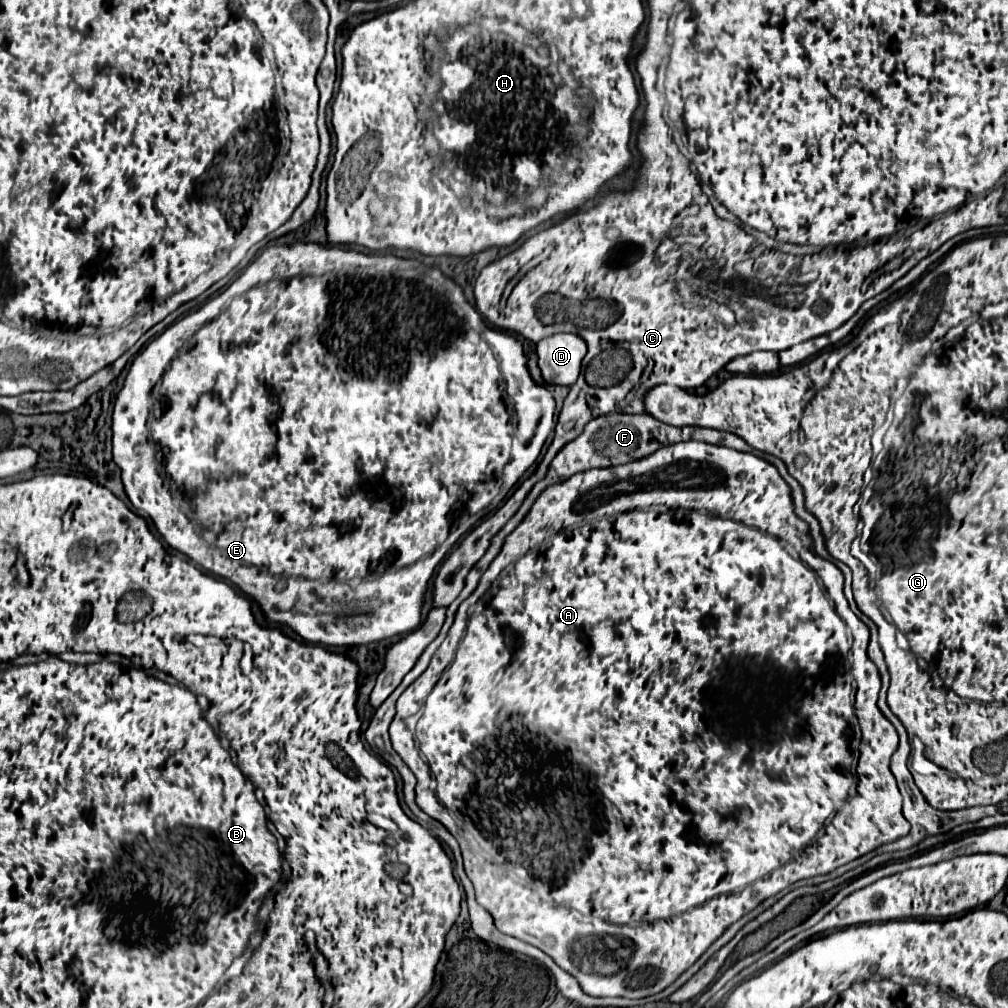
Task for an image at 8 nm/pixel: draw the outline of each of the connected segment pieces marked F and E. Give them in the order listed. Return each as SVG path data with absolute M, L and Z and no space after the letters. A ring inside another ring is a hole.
M604 414L604 416L598 416L598 418L594 418L594 420L590 420L586 426L584 426L584 430L582 430L582 434L578 436L578 438L574 438L574 442L568 442L566 446L562 446L562 450L554 456L554 460L550 462L550 466L548 466L548 472L546 472L546 478L542 478L542 482L538 482L532 490L530 490L530 494L524 498L524 502L522 502L522 506L518 508L518 512L514 514L514 518L510 518L510 526L506 526L506 530L504 530L504 526L502 526L502 530L498 530L500 534L498 536L494 536L492 540L490 540L490 548L486 550L486 554L474 564L474 570L470 570L470 574L466 576L466 584L464 584L464 590L462 590L462 594L446 608L446 622L444 622L444 626L442 626L442 630L440 630L440 634L428 644L428 648L422 652L422 656L418 658L418 662L416 662L416 666L404 676L404 680L402 680L402 684L386 698L386 702L376 710L376 714L374 714L374 718L372 718L372 722L370 722L370 726L368 726L368 730L366 730L366 740L368 740L368 744L370 744L370 748L372 748L372 752L374 754L378 754L378 756L382 756L382 760L386 762L386 764L390 764L390 766L394 766L396 770L398 770L398 774L402 776L402 782L404 782L404 786L402 786L402 790L404 790L404 802L406 802L406 806L412 810L412 814L416 816L414 820L418 822L418 824L422 824L434 838L438 838L440 842L444 842L444 844L458 844L456 840L454 840L454 836L440 824L440 822L436 822L436 820L432 820L430 816L426 816L418 806L416 806L416 802L414 802L414 786L416 786L416 778L414 778L414 774L410 772L410 768L402 762L402 758L394 752L394 748L392 748L392 744L390 744L390 736L388 736L388 726L390 726L390 722L392 722L392 718L394 718L394 714L396 714L396 710L394 710L394 704L396 704L396 700L398 700L398 696L410 686L410 682L414 682L426 668L428 668L428 664L430 664L430 658L434 656L434 652L438 650L438 646L442 644L442 640L446 638L446 632L448 632L448 628L452 626L452 622L454 622L454 614L456 614L456 608L460 606L460 602L464 600L464 598L468 598L472 592L474 592L474 588L478 586L478 580L480 580L480 576L484 574L484 570L488 568L488 564L496 558L496 554L500 552L500 548L502 548L502 544L504 544L504 538L518 526L518 522L522 522L522 518L528 514L528 510L530 510L530 506L534 504L534 500L538 498L538 494L544 490L544 488L548 488L550 484L556 484L556 482L562 482L562 480L568 480L572 474L576 474L576 472L584 472L584 470L590 470L590 468L612 468L612 466L620 466L620 464L628 464L628 462L634 462L634 460L640 460L640 458L644 458L644 456L648 456L648 454L652 454L652 452L656 452L658 448L662 448L662 446L666 446L666 444L676 444L676 442L686 442L686 440L700 440L700 442L706 442L706 444L718 444L718 446L726 446L726 448L734 448L734 450L740 450L740 452L752 452L752 454L756 454L756 450L752 450L742 438L738 438L738 436L734 436L734 434L730 434L730 432L722 432L722 430L712 430L712 428L694 428L694 426L684 426L684 428L676 428L676 426L668 426L668 424L662 424L662 422L658 422L656 418L652 418L650 414Z
M296 242L292 246L270 246L270 248L266 248L222 293L212 298L212 300L208 300L200 310L194 311L194 314L188 314L174 322L164 334L160 334L150 344L146 344L140 350L140 354L132 360L128 376L124 380L124 388L120 390L120 394L116 398L116 406L114 406L112 414L112 456L114 462L118 464L118 468L122 470L124 490L126 490L126 496L130 498L132 506L138 512L142 512L142 514L152 518L156 530L162 534L162 538L174 550L178 550L178 552L186 554L188 558L192 558L206 572L236 584L246 596L250 596L252 600L258 602L258 606L260 606L260 610L262 610L262 614L264 614L264 618L268 622L280 624L280 626L288 626L292 632L296 632L298 636L302 636L310 644L358 646L358 644L370 644L370 642L378 642L378 640L384 640L384 638L392 638L396 634L412 632L420 624L420 610L422 610L422 604L424 604L424 592L426 592L428 580L432 578L436 566L444 560L448 550L472 526L476 526L488 512L498 508L498 504L506 498L508 490L536 462L546 438L554 430L554 408L556 408L554 398L544 386L538 386L538 384L532 382L532 378L528 374L528 368L526 368L526 356L524 356L522 344L516 338L512 338L511 334L502 330L498 332L496 328L489 328L484 324L481 314L474 306L467 303L463 290L461 289L461 293L459 290L460 288L451 279L444 276L438 268L426 268L418 260L400 260L396 256L368 256L368 254L354 252L354 250L340 250L338 246L322 248L318 244L302 244L302 242ZM448 290L454 290L453 296L458 294L458 299L454 300L457 304L456 306L452 304ZM146 418L148 418L148 430L150 430L148 438L150 438L150 442L146 442Z

